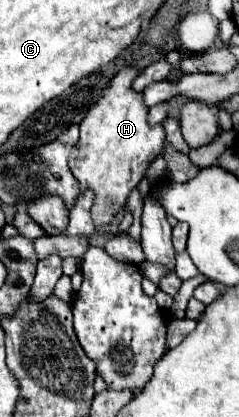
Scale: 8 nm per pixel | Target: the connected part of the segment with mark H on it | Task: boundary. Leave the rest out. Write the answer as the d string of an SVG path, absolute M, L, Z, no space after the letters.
M125 66L107 82L107 86L101 90L101 98L85 114L79 144L71 152L69 166L77 176L81 190L91 188L95 192L95 202L91 208L95 226L109 224L113 216L123 210L129 192L141 182L147 168L161 154L165 144L163 124L149 126L149 108L145 108L141 92L131 88L137 74L139 70L135 66Z

